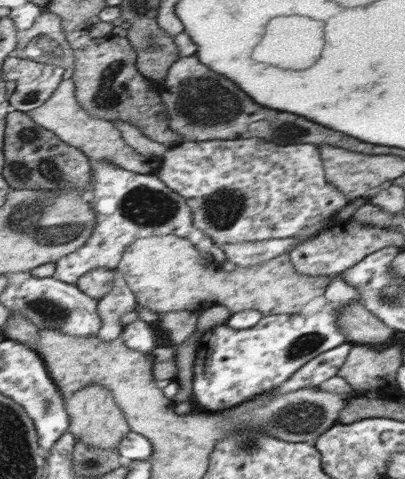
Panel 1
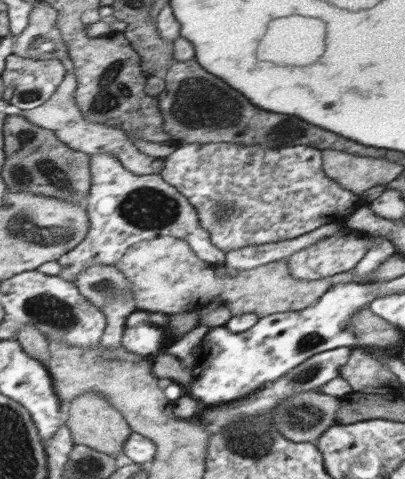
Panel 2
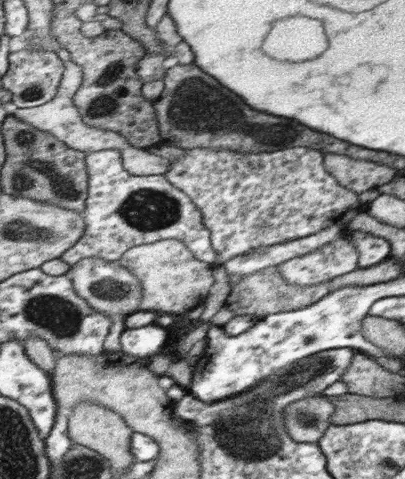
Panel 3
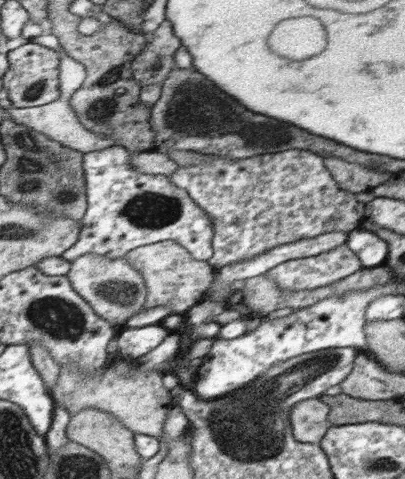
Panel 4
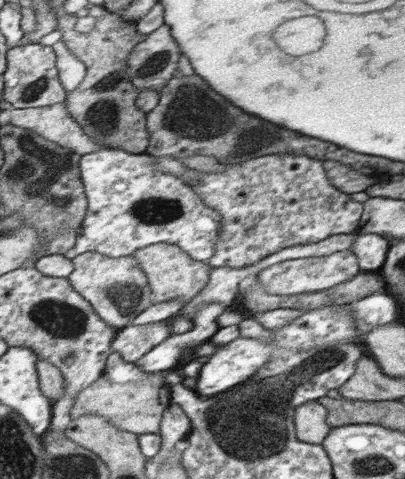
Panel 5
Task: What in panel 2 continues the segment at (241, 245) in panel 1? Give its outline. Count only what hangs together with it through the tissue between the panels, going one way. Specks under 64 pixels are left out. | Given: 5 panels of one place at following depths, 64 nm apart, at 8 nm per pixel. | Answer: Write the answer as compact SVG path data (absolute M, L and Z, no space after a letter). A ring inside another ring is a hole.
M341 222L335 224L325 224L317 230L311 230L299 238L293 240L279 240L279 242L267 242L267 244L253 244L253 246L243 246L243 248L233 248L225 254L223 266L231 266L235 270L251 270L259 268L263 264L271 264L281 258L289 258L291 254L335 234L341 228Z

